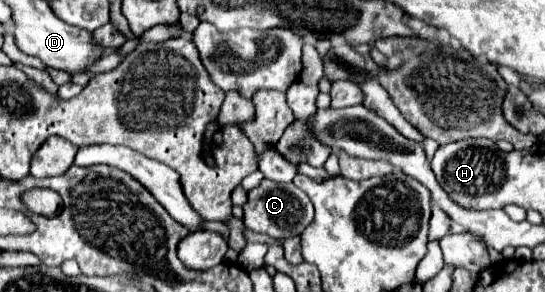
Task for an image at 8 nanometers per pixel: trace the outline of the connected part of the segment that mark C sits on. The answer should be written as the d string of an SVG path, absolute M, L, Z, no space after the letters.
M262 180L258 188L248 192L248 202L244 204L244 226L254 232L264 232L280 240L302 234L302 230L312 222L312 218L314 218L314 208L310 198L294 184L278 184Z

